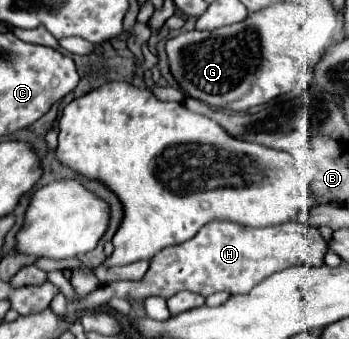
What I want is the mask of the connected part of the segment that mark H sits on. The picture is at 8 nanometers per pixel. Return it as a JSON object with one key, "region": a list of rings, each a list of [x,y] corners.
{"region":[[[213,219],[199,229],[199,233],[179,245],[163,249],[157,257],[151,259],[149,271],[143,281],[115,281],[101,285],[89,297],[79,303],[73,303],[75,311],[97,309],[113,297],[151,297],[159,295],[169,299],[177,291],[193,291],[203,297],[209,297],[217,291],[227,291],[231,295],[249,293],[265,277],[283,271],[295,265],[319,267],[327,251],[327,241],[319,231],[303,221],[289,221],[283,225],[271,227],[245,227],[233,221]]]}

